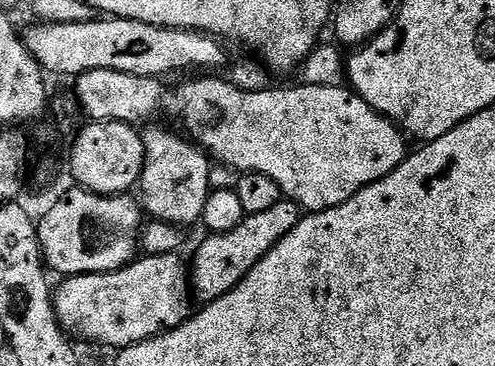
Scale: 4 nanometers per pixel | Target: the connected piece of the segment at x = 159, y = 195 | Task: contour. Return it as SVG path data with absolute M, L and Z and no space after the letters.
M148 126L143 129L142 135L144 138L144 169L142 170L142 174L140 175L140 182L138 185L138 193L140 192L139 199L142 201L142 208L145 213L148 212L152 215L151 219L153 221L165 224L174 224L177 226L185 226L184 224L196 224L199 221L199 218L202 214L202 210L205 209L206 198L208 197L209 193L211 192L211 188L209 186L209 174L210 169L212 167L211 159L209 158L208 154L204 152L199 145L196 145L193 141L189 139L183 138L182 140L178 135L168 132L164 128L152 128L156 126Z

